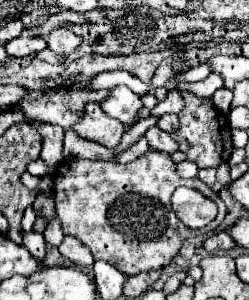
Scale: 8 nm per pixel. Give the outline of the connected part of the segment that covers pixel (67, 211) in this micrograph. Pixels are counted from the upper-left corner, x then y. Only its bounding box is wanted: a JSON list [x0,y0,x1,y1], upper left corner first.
[53,150,225,276]

